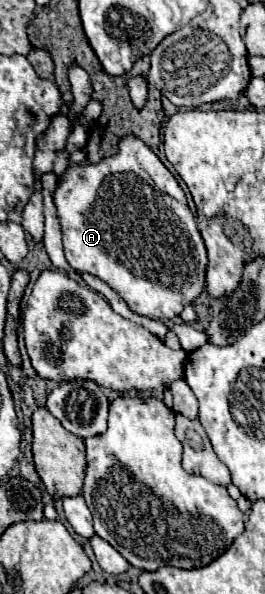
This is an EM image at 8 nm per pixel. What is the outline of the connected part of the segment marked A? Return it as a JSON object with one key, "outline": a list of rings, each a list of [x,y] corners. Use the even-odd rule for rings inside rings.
{"outline":[[[128,135],[122,137],[120,145],[118,145],[118,155],[114,157],[106,157],[100,163],[92,165],[92,163],[82,163],[82,165],[70,165],[64,175],[58,179],[56,191],[54,191],[54,203],[58,207],[58,219],[62,225],[62,233],[64,233],[64,255],[66,261],[70,263],[70,267],[76,273],[90,273],[98,279],[102,279],[104,283],[108,283],[130,307],[132,313],[142,315],[142,317],[150,317],[150,319],[158,319],[158,321],[170,321],[172,317],[180,315],[180,311],[192,303],[192,299],[198,297],[198,293],[204,289],[204,273],[206,273],[206,247],[204,241],[200,237],[200,231],[196,227],[194,215],[186,203],[186,195],[182,191],[182,187],[178,185],[178,181],[174,179],[174,175],[164,167],[164,163],[150,151],[148,145],[144,145],[140,139]]]}

